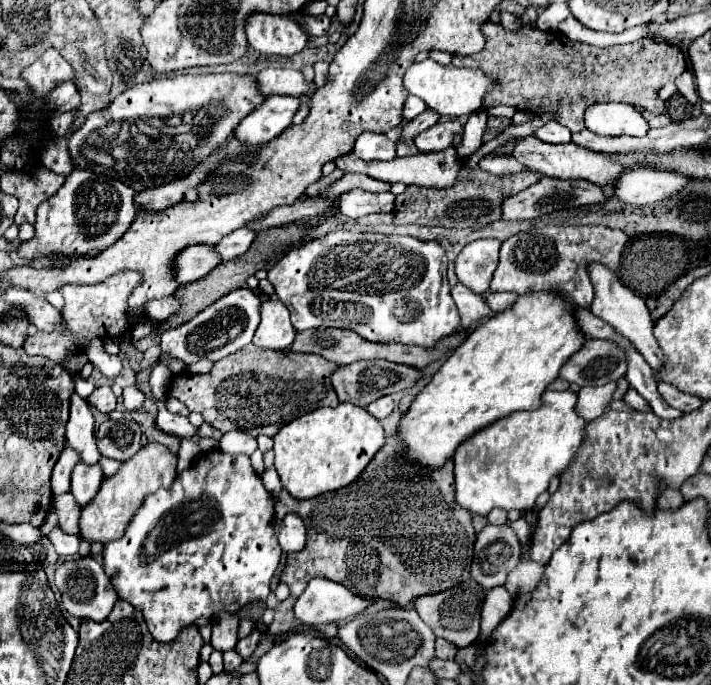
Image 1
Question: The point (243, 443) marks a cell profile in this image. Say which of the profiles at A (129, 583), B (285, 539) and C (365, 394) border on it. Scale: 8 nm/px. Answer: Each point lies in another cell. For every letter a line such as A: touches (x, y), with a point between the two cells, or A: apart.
A: touches (233, 454)
B: apart
C: apart

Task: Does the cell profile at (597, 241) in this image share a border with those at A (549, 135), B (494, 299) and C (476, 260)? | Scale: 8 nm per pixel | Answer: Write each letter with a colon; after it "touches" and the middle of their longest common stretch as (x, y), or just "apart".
A: apart
B: touches (504, 291)
C: touches (496, 267)

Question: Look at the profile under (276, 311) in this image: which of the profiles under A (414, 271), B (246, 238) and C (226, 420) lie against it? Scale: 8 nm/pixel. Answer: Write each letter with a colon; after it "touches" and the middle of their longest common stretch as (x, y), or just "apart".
A: touches (289, 315)
B: apart
C: touches (265, 348)

